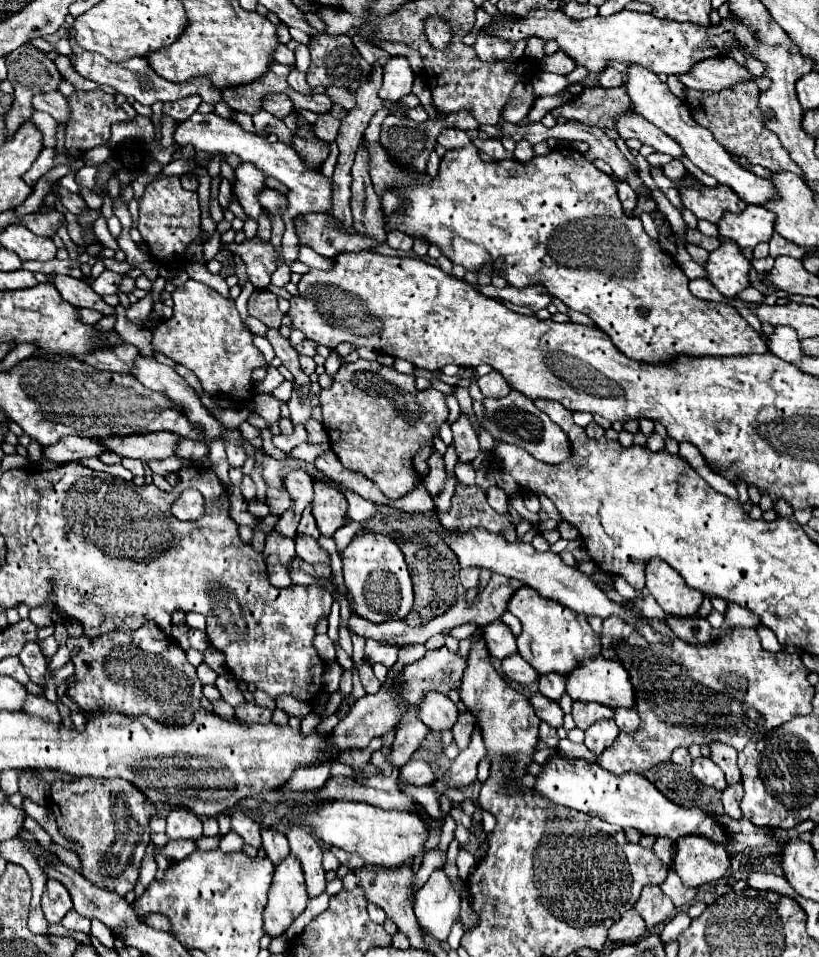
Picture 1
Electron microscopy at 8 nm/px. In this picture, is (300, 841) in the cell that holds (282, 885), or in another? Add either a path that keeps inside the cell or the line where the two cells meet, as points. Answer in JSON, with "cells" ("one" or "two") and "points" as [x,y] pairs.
{"cells":"two","points":[[290,854],[293,855],[293,858],[297,859],[297,862],[300,862],[301,870],[304,872],[306,879],[306,891],[308,891],[309,898]]}

